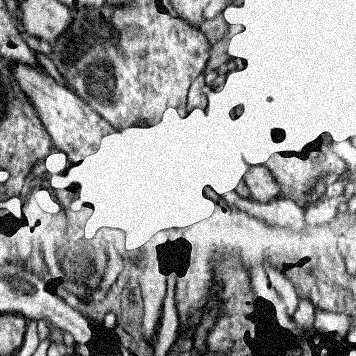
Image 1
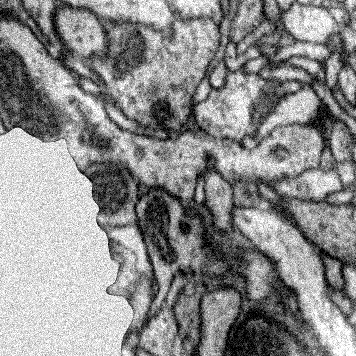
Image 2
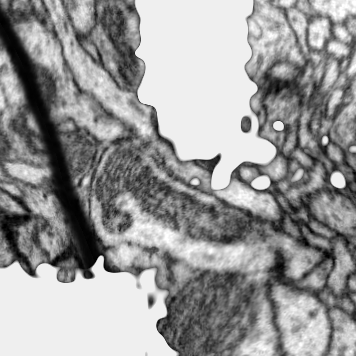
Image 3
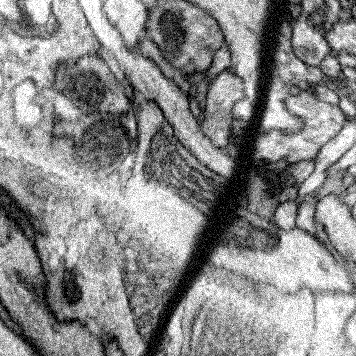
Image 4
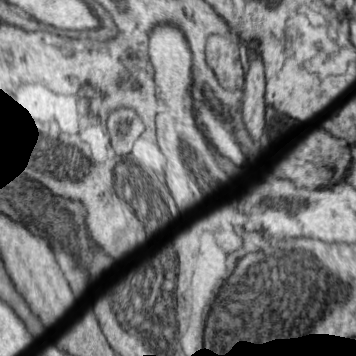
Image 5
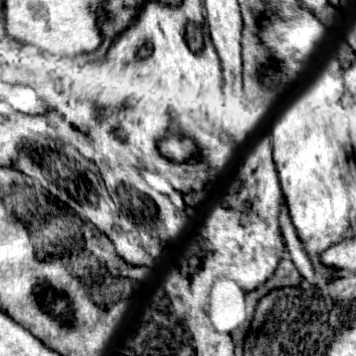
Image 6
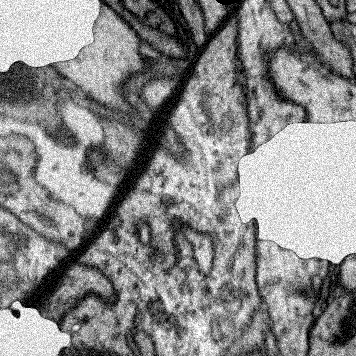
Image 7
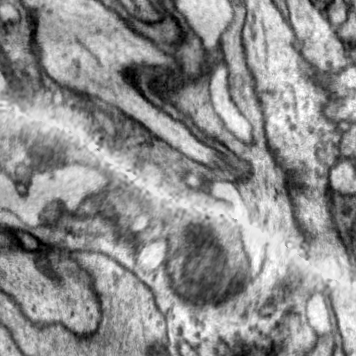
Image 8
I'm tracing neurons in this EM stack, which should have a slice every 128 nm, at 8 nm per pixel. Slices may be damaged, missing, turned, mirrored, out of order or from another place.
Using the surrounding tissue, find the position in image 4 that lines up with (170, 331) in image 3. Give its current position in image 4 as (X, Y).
(205, 323)

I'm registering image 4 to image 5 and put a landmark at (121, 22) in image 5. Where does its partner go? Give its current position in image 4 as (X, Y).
(87, 25)

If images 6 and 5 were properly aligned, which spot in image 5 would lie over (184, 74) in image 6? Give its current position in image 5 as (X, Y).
(212, 91)

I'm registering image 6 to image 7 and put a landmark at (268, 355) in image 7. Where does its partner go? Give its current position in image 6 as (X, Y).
(318, 307)

